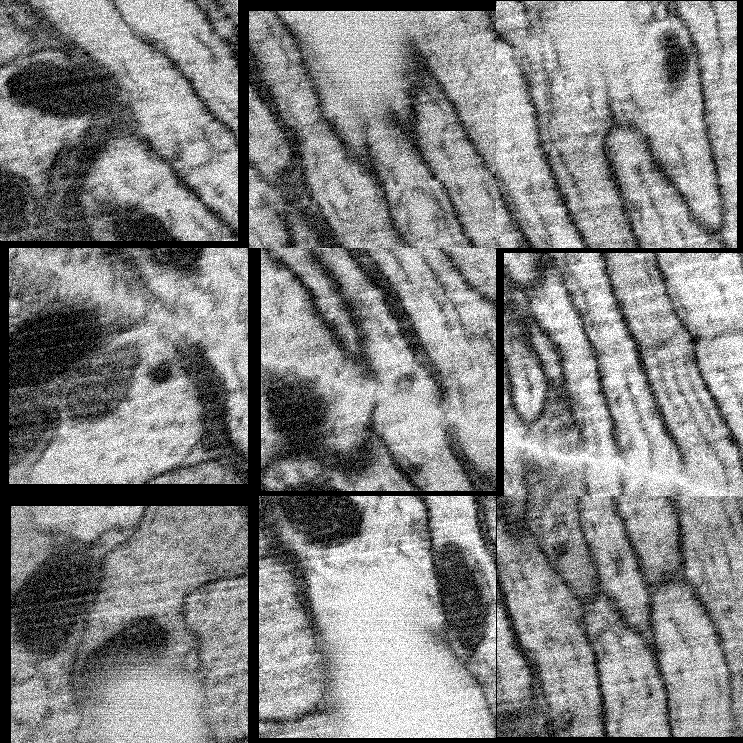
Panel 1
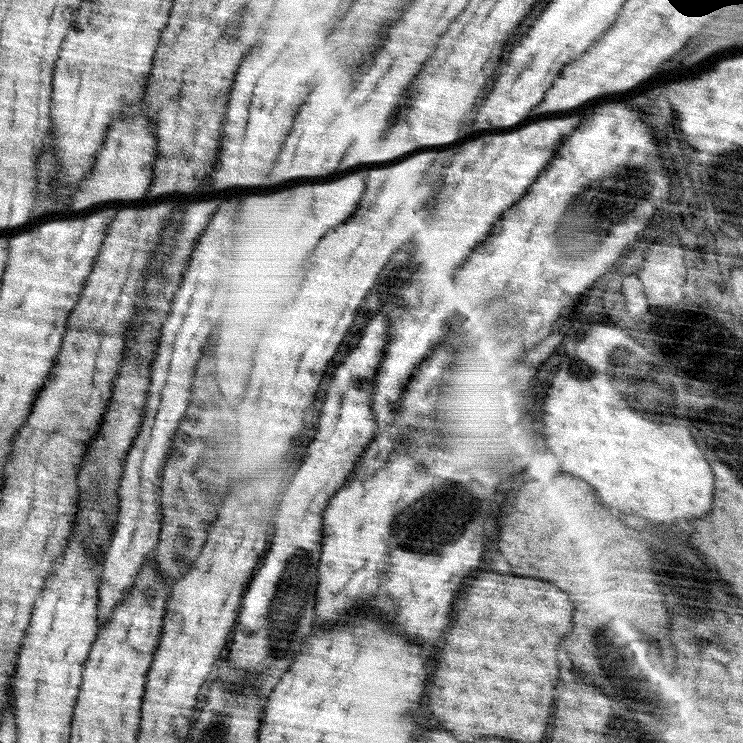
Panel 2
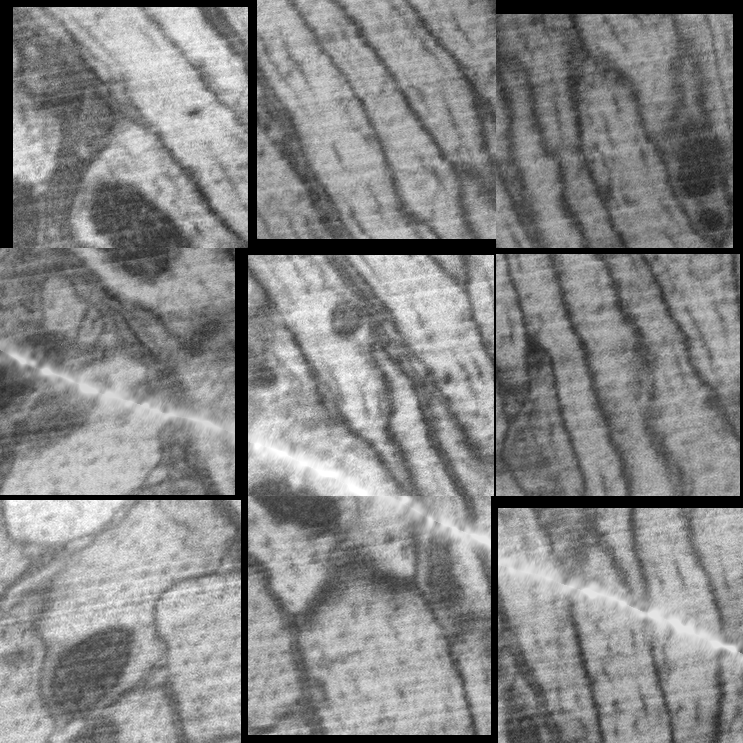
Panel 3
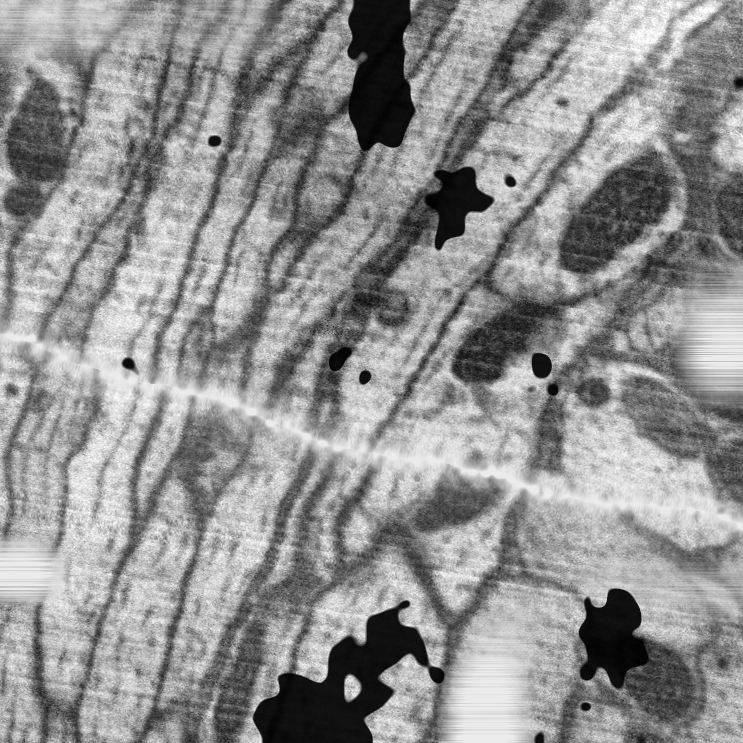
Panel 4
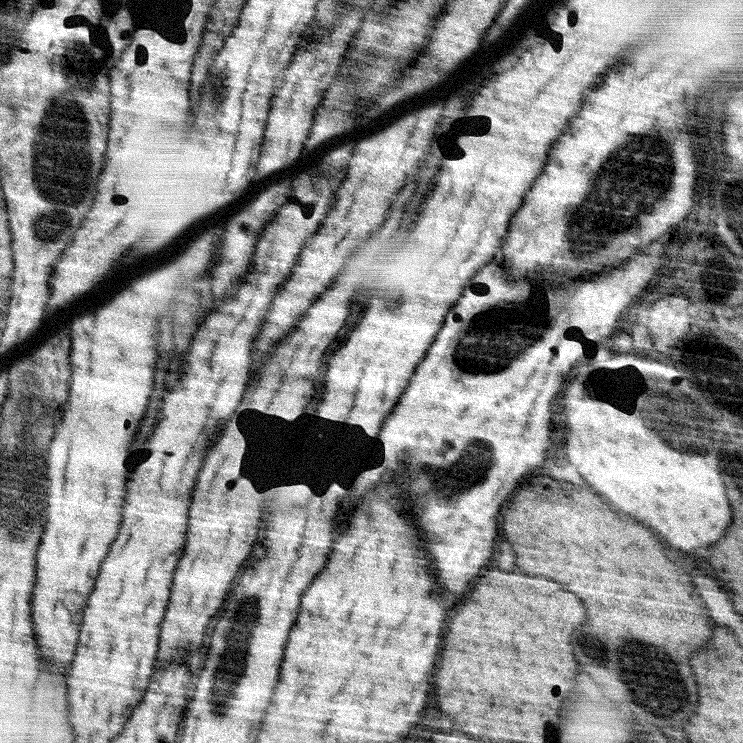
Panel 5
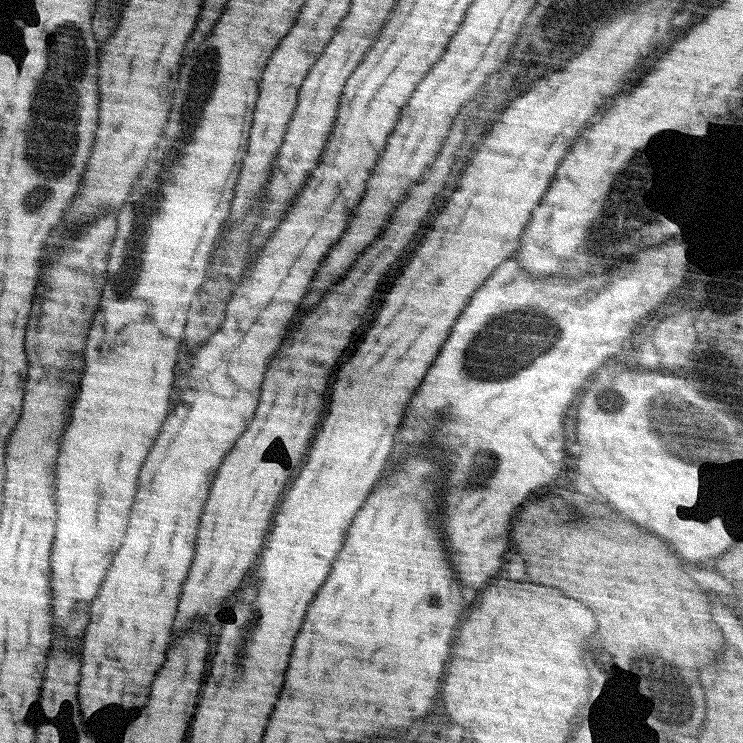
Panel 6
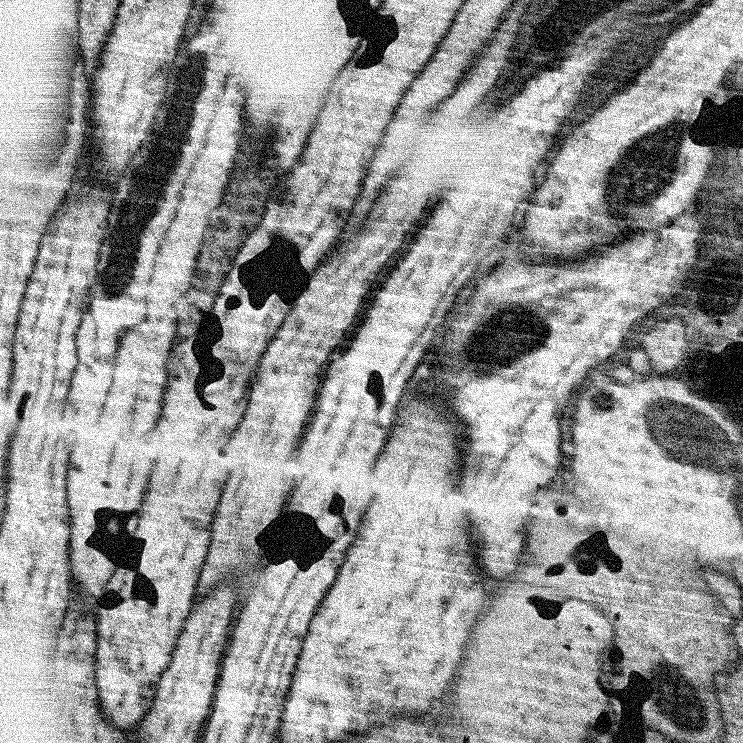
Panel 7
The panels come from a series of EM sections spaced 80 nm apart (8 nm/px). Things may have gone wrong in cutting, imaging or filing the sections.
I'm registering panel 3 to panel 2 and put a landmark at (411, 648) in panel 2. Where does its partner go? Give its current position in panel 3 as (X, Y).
(325, 632)

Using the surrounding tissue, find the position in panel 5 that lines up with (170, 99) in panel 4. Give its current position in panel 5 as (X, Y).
(191, 119)

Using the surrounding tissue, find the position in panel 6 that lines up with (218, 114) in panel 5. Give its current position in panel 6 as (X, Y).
(206, 96)

